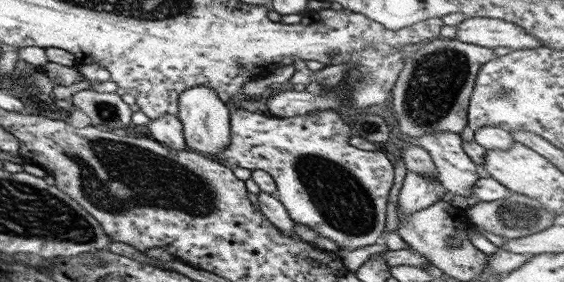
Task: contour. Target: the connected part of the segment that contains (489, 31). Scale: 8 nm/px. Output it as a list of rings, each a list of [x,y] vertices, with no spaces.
[[[467,18],[456,26],[453,39],[480,47],[510,47],[511,50],[532,50],[543,42],[528,35],[522,27],[494,18]]]

